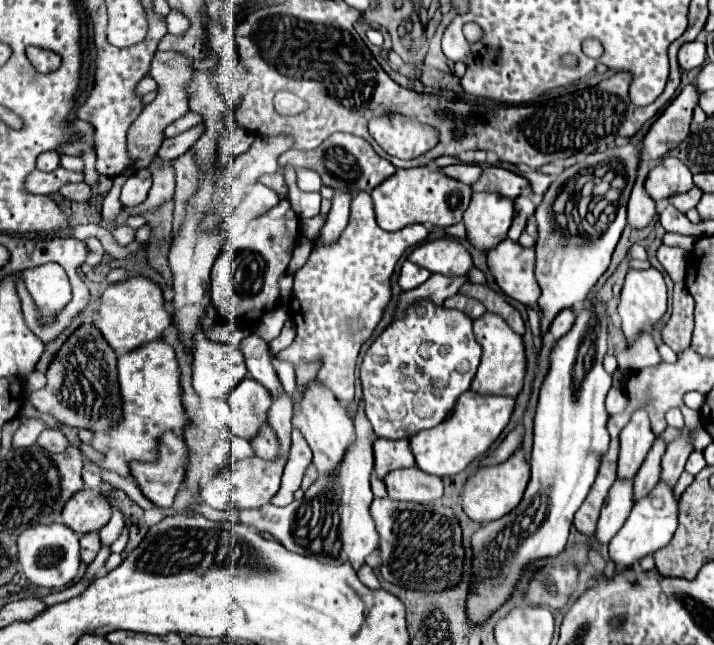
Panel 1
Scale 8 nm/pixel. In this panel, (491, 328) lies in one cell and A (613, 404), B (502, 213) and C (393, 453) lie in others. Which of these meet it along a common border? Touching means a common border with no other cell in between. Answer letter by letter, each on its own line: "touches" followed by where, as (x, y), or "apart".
A: apart
B: apart
C: apart

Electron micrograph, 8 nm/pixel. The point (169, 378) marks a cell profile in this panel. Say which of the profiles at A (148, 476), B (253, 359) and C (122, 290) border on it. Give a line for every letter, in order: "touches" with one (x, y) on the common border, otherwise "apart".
A: touches (156, 453)
B: apart
C: touches (139, 346)

